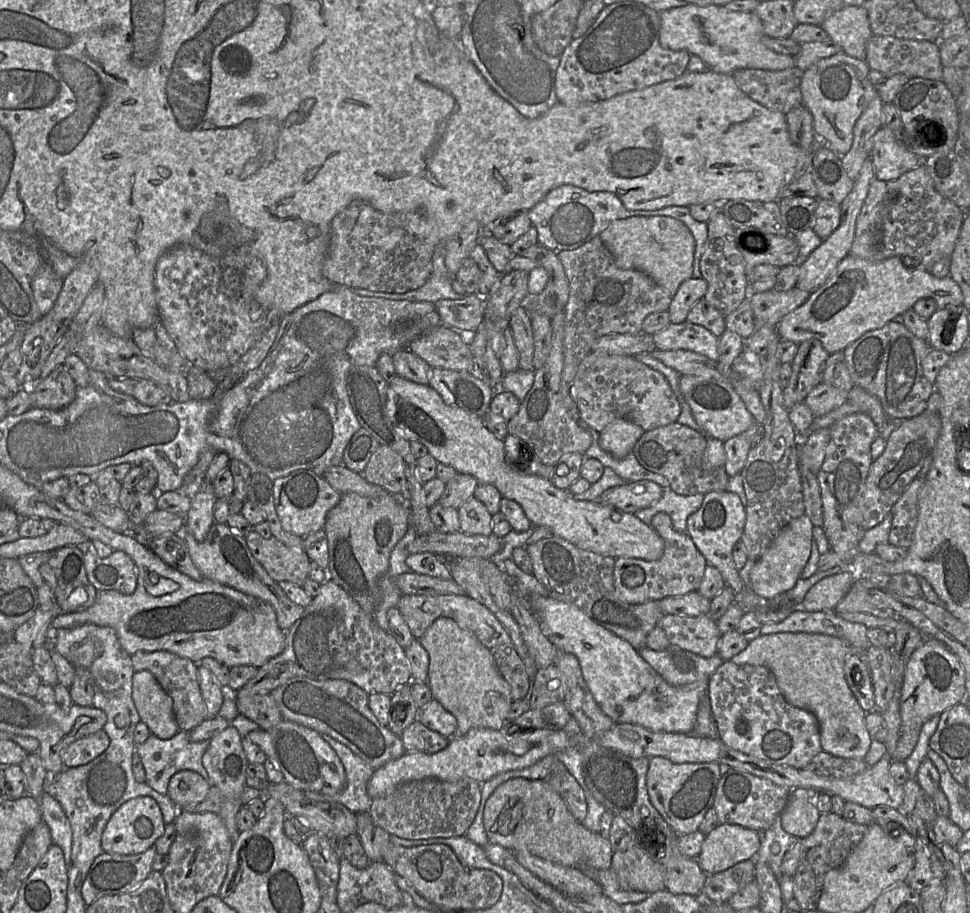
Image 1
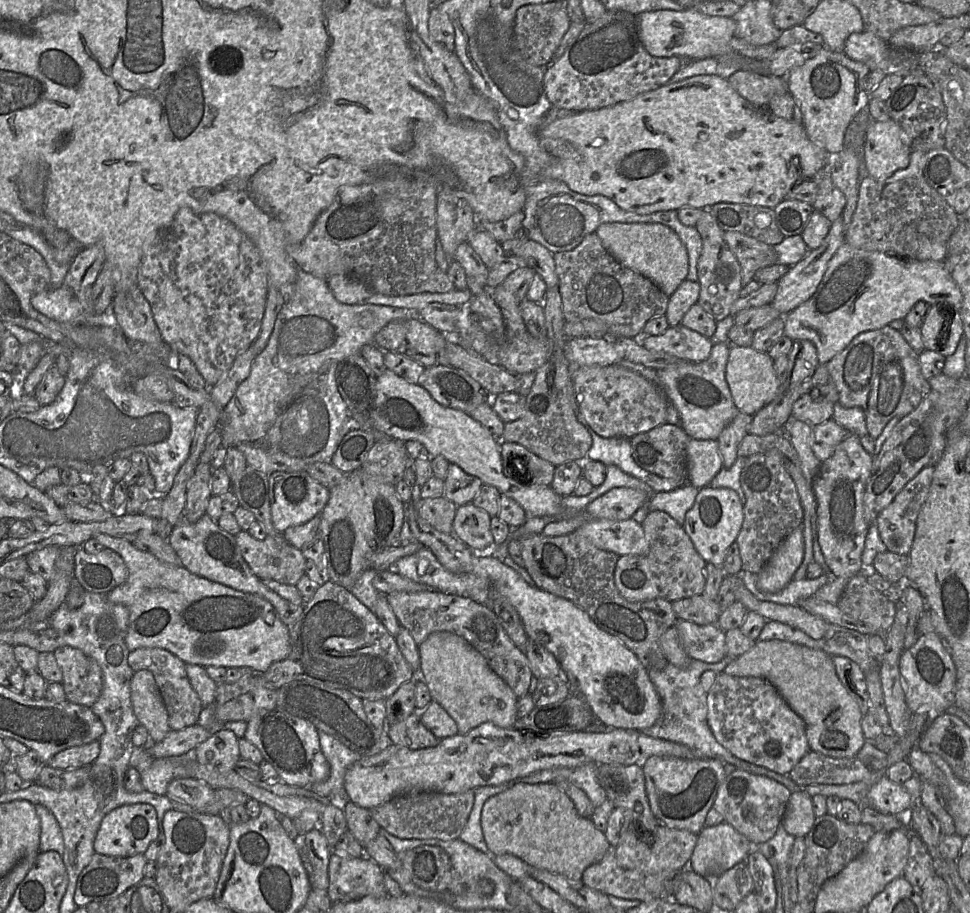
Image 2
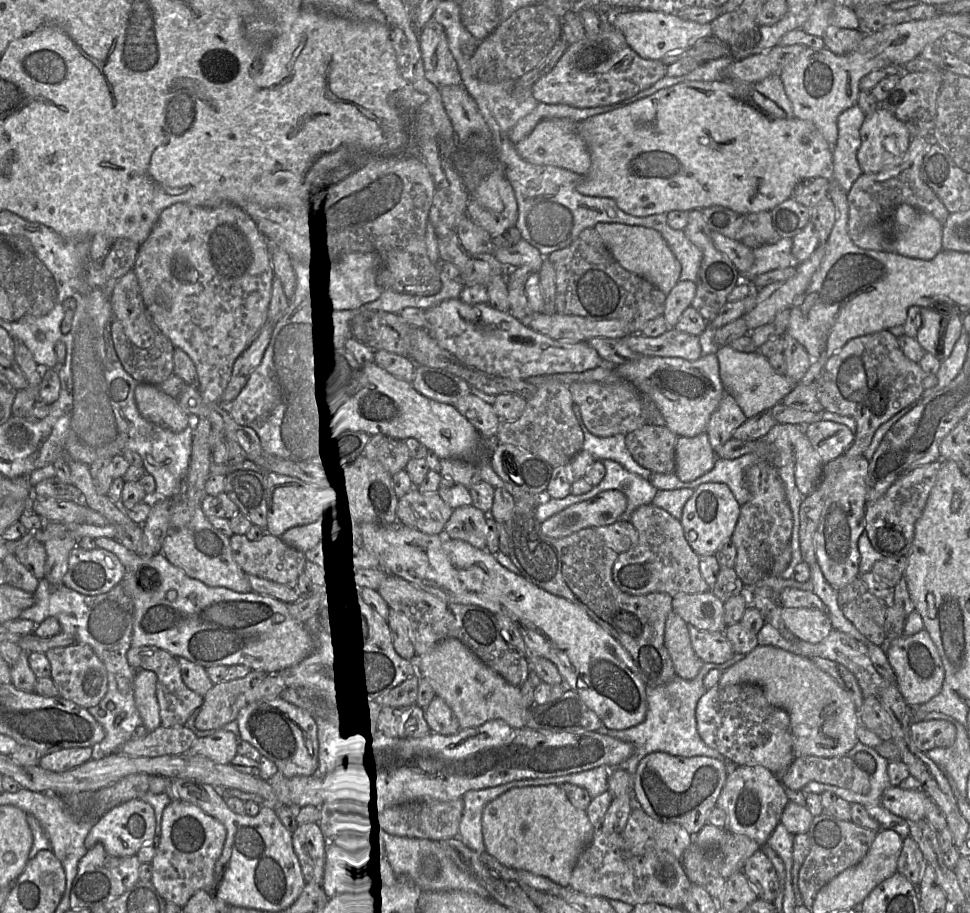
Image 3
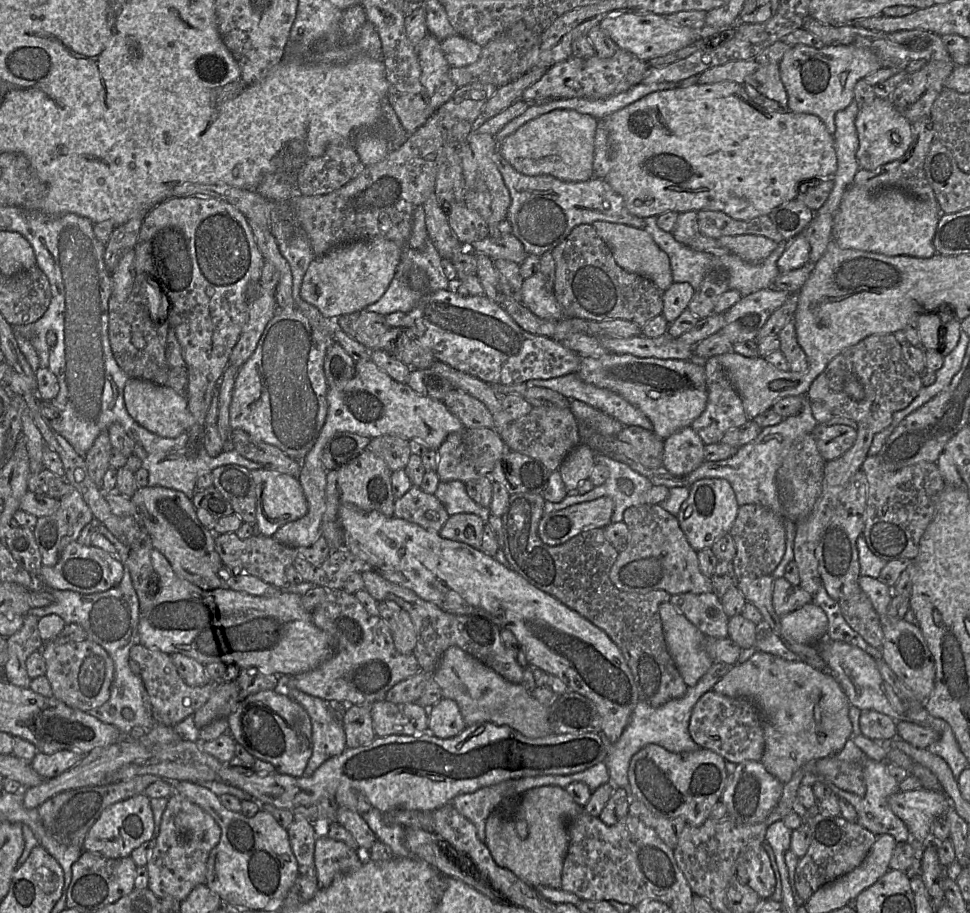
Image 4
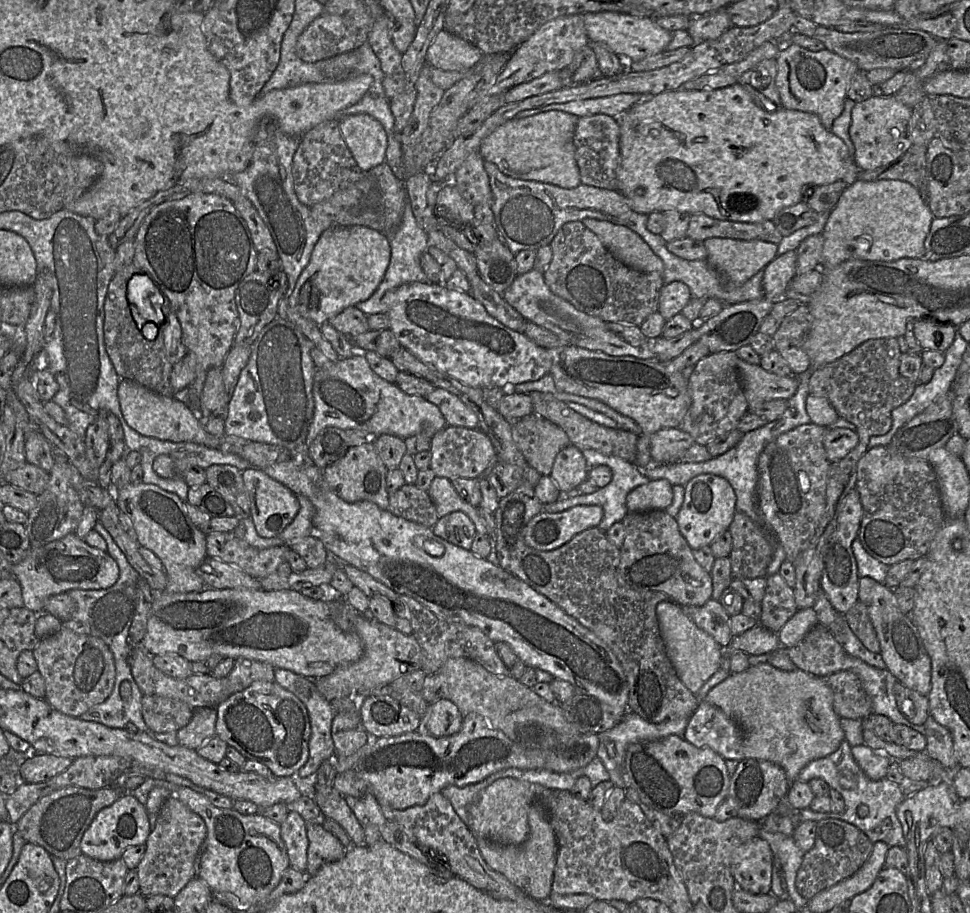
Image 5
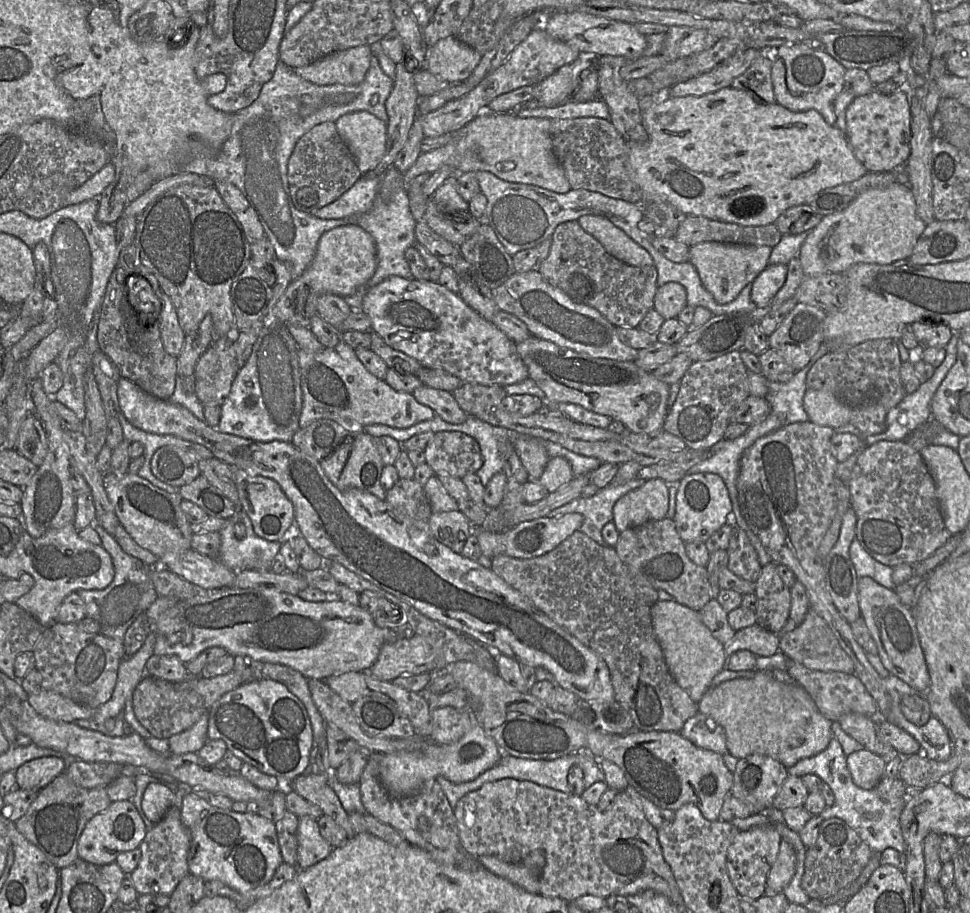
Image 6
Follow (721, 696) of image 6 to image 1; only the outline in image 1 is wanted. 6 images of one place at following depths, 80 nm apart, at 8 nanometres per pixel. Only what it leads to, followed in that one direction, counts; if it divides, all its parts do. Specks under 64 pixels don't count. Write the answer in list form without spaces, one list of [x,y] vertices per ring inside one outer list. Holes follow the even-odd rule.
[[[777,633],[759,636],[730,661],[768,668],[786,701],[817,718],[823,751],[840,758],[864,760],[873,736],[865,725],[866,711],[849,688],[844,665],[852,648],[837,637],[817,633]]]

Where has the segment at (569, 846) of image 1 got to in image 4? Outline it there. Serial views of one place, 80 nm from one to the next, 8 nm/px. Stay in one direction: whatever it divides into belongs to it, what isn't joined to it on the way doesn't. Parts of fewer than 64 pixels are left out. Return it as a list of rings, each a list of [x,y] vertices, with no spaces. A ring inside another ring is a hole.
[[[542,786],[529,789],[521,796],[513,817],[502,817],[501,812],[493,811],[485,823],[485,840],[495,863],[513,872],[519,879],[532,887],[561,887],[562,869],[569,846],[568,823],[577,817],[584,807],[575,803],[565,788]],[[524,820],[528,826],[528,836],[520,839],[515,823]]]

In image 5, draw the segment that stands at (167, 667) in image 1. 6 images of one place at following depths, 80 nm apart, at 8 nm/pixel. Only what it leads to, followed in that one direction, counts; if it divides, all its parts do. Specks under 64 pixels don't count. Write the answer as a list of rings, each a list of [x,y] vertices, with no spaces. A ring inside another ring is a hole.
[[[132,646],[129,655],[129,665],[143,695],[157,695],[182,701],[194,709],[205,707],[216,707],[221,701],[222,691],[225,688],[225,678],[215,678],[211,675],[191,675],[186,679],[175,679],[161,672],[153,664],[153,656],[142,646]]]

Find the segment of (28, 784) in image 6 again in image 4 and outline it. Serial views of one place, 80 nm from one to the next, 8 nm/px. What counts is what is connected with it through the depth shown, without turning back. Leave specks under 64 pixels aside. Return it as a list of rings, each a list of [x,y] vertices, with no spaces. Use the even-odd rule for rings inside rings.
[[[76,751],[37,753],[30,761],[32,768],[44,779],[52,779],[78,763],[86,754]]]

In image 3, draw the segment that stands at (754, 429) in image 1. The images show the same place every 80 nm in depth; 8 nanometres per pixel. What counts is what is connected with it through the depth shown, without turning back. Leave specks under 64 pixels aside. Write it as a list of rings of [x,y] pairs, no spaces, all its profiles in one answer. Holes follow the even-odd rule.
[[[725,391],[705,430],[716,453],[726,442],[732,439],[734,431],[747,419],[736,400]]]

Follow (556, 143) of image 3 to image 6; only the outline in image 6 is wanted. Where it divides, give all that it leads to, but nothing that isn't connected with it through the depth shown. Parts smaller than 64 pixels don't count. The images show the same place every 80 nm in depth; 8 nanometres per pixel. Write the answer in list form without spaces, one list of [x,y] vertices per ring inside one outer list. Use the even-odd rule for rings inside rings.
[[[482,112],[478,114],[460,129],[452,141],[437,149],[420,153],[415,163],[404,173],[403,181],[406,191],[407,184],[414,177],[422,173],[432,174],[446,164],[452,165],[456,174],[488,171],[507,182],[530,184],[557,193],[567,193],[571,190],[564,170],[553,151],[551,119],[548,118],[520,118],[514,113]]]

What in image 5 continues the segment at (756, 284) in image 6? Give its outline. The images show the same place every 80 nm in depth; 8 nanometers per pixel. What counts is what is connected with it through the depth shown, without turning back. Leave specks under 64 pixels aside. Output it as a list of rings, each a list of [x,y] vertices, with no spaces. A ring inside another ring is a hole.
[[[788,251],[776,256],[763,271],[762,287],[764,297],[776,301],[784,296],[789,283],[795,276],[797,251]]]

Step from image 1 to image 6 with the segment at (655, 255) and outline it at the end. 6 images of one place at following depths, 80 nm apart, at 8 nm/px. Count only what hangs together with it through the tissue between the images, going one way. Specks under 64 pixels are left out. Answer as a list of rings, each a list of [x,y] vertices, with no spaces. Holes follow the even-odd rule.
[[[584,215],[577,219],[577,222],[616,259],[637,267],[654,265],[649,252],[607,218],[600,215]]]

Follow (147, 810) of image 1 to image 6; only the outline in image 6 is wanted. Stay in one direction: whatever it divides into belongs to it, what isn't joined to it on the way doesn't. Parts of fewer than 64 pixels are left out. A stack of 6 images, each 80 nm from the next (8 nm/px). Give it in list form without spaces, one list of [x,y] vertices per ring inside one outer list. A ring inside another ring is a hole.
[[[132,800],[112,802],[85,825],[77,844],[78,858],[95,865],[113,863],[119,854],[139,848],[146,833],[146,826]]]

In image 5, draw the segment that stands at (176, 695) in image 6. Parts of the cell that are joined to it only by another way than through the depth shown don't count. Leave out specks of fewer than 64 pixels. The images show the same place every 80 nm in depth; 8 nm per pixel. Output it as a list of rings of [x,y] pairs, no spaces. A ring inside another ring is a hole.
[[[143,695],[142,717],[150,731],[178,731],[192,719],[195,709],[188,704],[157,695]]]

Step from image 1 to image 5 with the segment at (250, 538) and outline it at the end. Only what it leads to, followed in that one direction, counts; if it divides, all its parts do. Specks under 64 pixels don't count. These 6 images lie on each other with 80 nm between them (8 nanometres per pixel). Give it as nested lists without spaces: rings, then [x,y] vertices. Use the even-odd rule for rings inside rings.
[[[233,531],[206,534],[208,557],[233,565],[257,579],[277,573],[289,549],[288,544],[259,549],[237,538]]]

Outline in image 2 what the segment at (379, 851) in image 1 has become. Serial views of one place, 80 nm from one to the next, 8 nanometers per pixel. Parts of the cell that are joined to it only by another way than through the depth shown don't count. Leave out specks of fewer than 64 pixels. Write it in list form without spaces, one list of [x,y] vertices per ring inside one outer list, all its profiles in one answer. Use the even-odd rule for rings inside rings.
[[[351,802],[344,806],[344,814],[348,830],[359,841],[365,852],[365,846],[379,835],[381,827],[369,809],[359,807]]]

